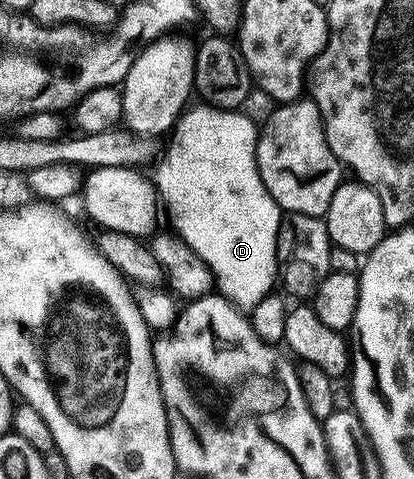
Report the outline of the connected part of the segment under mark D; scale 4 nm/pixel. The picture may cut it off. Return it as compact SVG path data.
M190 106L183 111L176 125L174 141L166 152L158 176L156 175L156 187L172 212L173 231L209 265L211 275L217 281L220 280L221 295L232 304L250 310L271 293L270 286L276 282L284 213L268 194L258 173L256 141L260 132L257 127L254 129L254 124L245 116L245 111L201 107Z

